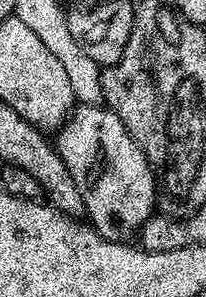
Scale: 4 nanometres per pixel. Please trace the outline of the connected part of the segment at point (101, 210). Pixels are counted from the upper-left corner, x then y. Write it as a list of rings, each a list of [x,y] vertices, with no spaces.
[[[79,104],[57,130],[56,148],[84,199],[89,224],[101,237],[110,237],[113,229],[118,228],[138,231],[155,215],[154,200],[160,197],[156,170],[111,109]]]

